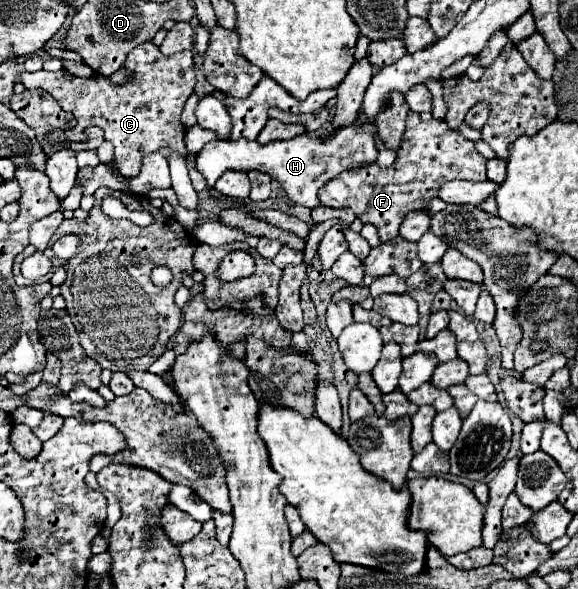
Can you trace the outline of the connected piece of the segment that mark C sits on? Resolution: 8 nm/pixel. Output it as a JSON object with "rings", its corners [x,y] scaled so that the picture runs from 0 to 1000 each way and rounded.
{"rings":[[[249,71],[221,92],[211,115],[228,122],[228,132],[215,143],[194,143],[183,129],[163,126],[159,132],[131,132],[114,119],[100,122],[38,122],[38,143],[45,149],[73,149],[87,156],[100,177],[128,194],[135,221],[170,214],[180,221],[180,234],[197,244],[197,275],[204,292],[218,302],[239,299],[249,265],[273,258],[294,265],[301,258],[325,261],[318,248],[322,217],[311,207],[315,180],[336,156],[339,129],[329,85],[284,95],[266,71]]]}

